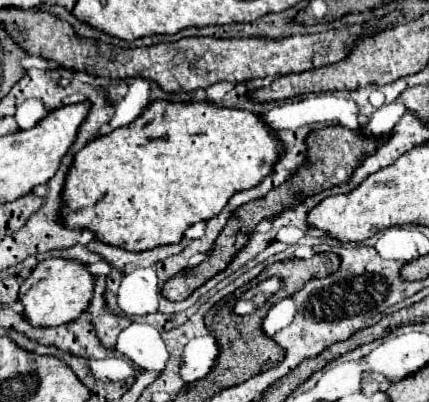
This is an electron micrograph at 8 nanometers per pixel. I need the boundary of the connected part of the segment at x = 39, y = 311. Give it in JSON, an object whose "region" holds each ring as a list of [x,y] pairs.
{"region":[[[47,258],[39,262],[33,274],[23,282],[19,290],[19,302],[25,306],[23,316],[33,326],[61,326],[73,322],[89,308],[93,298],[95,276],[87,270],[85,264],[65,258]]]}

